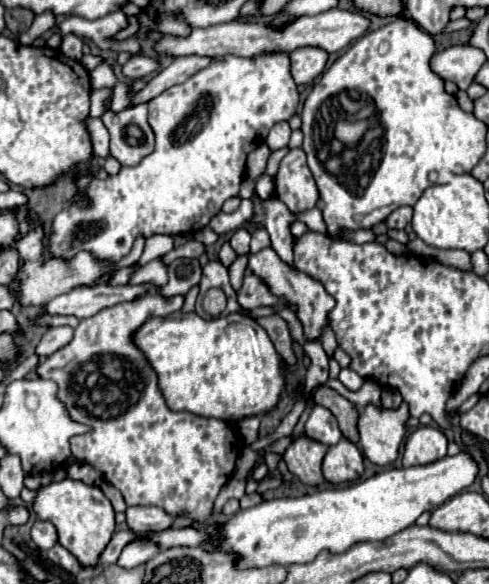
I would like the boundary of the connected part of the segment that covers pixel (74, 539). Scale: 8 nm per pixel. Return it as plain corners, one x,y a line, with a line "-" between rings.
64,479
58,483
50,483
42,489
38,489
32,511
38,519
50,521
58,531
58,543
66,547
84,567
96,565
100,551
106,547
108,539
114,533
114,509
110,501
104,497
104,493
98,487
86,485
82,481

